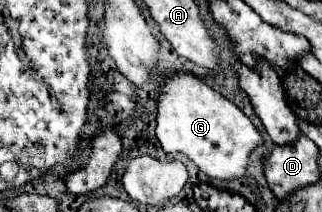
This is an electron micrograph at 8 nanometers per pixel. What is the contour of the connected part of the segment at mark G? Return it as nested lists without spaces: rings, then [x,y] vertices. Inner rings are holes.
[[[175,74],[161,86],[155,134],[167,154],[181,152],[193,160],[203,174],[223,182],[243,178],[247,174],[249,156],[263,146],[263,136],[251,120],[233,102],[191,74]]]

